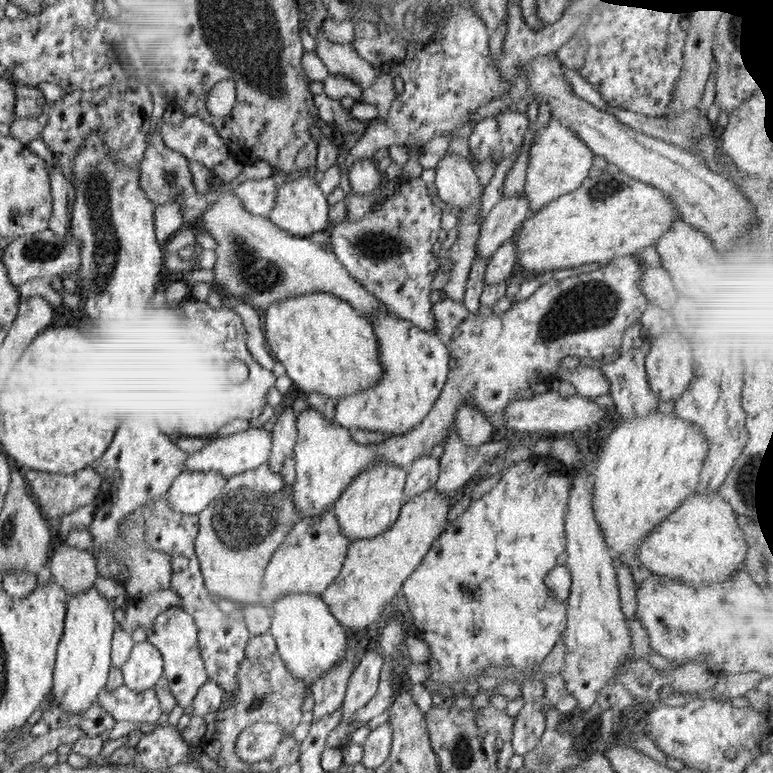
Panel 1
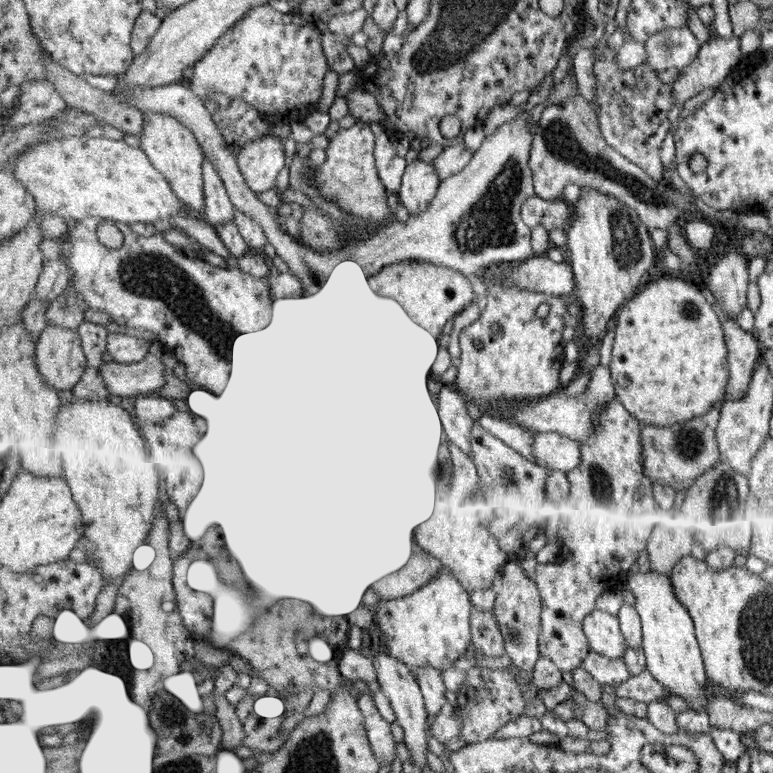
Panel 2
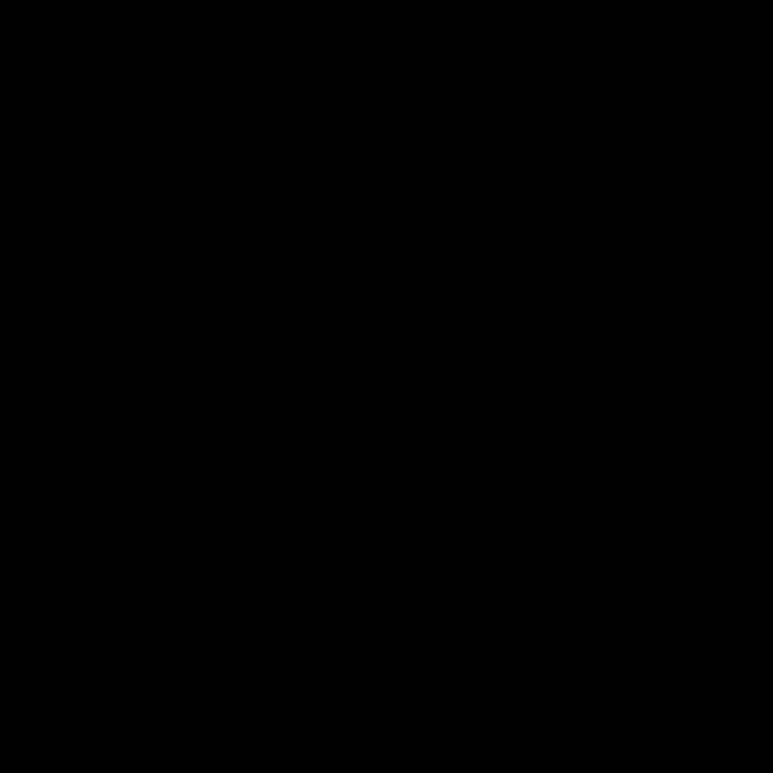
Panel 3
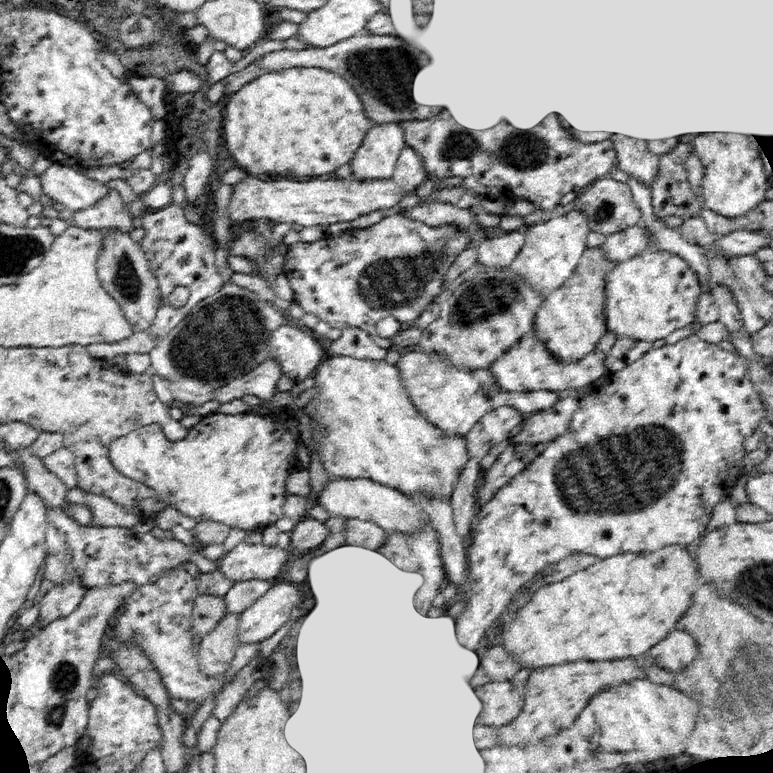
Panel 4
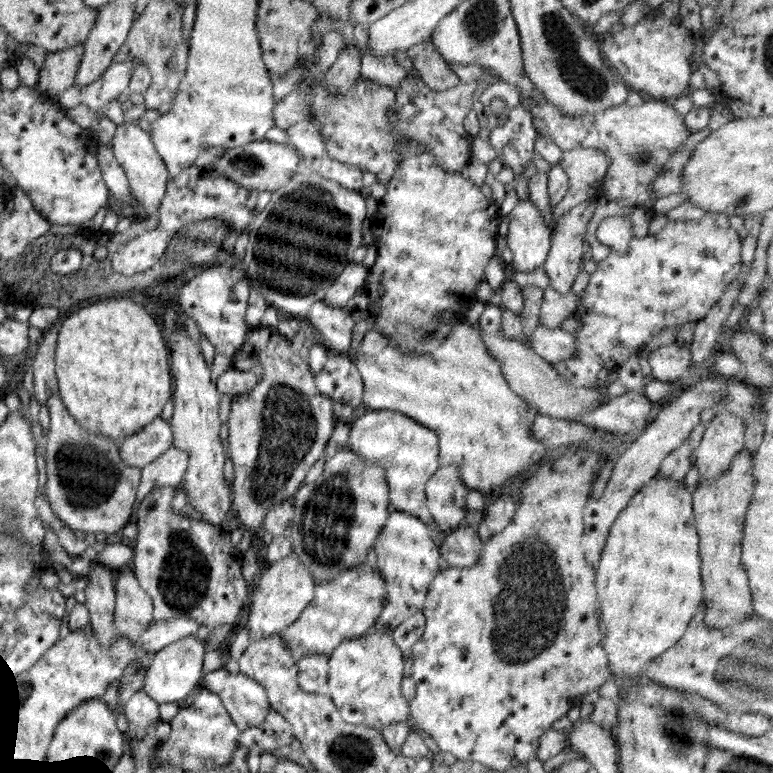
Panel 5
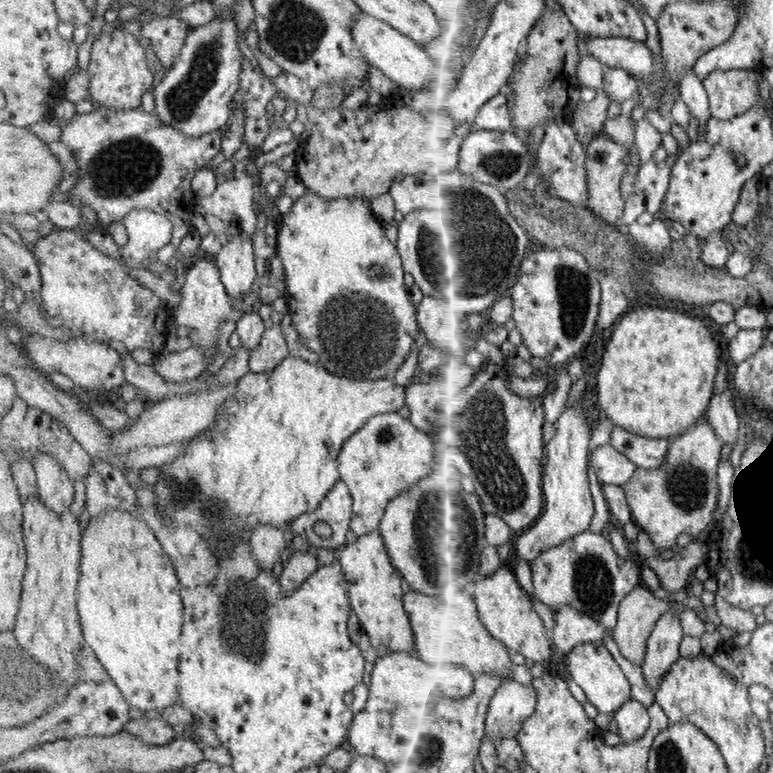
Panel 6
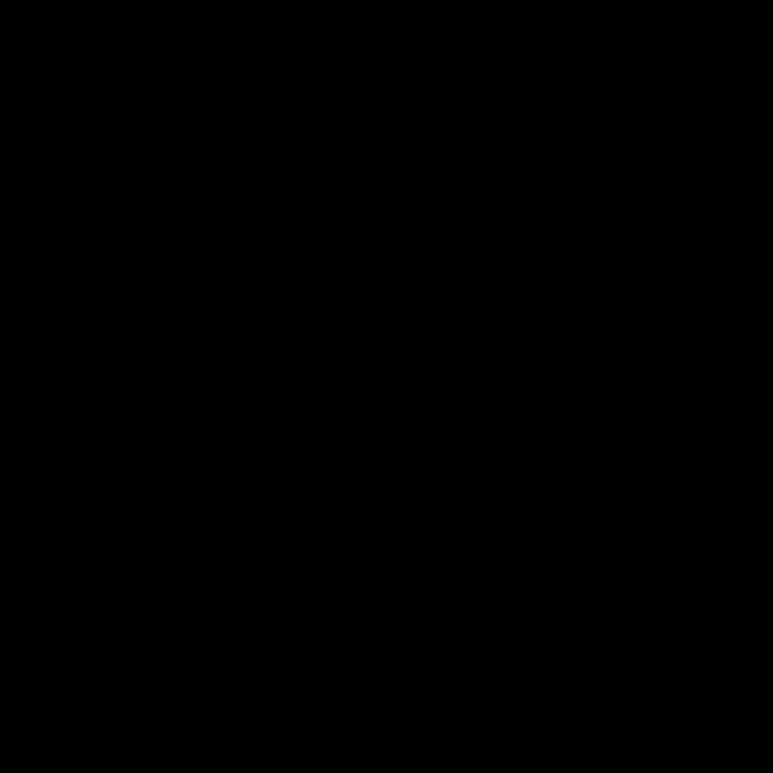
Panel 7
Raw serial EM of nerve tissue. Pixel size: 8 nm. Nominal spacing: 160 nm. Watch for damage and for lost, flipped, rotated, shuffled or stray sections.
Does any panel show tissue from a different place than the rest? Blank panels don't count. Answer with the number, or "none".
none

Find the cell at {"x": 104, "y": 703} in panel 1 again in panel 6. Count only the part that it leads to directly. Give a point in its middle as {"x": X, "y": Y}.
{"x": 515, "y": 703}

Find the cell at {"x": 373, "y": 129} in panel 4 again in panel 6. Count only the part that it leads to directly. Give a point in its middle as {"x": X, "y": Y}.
{"x": 651, "y": 453}

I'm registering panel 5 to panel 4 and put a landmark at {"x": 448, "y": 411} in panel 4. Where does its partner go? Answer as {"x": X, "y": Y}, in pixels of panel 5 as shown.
{"x": 424, "y": 440}

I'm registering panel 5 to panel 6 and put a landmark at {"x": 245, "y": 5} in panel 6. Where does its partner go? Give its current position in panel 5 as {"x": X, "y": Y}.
{"x": 526, "y": 0}

